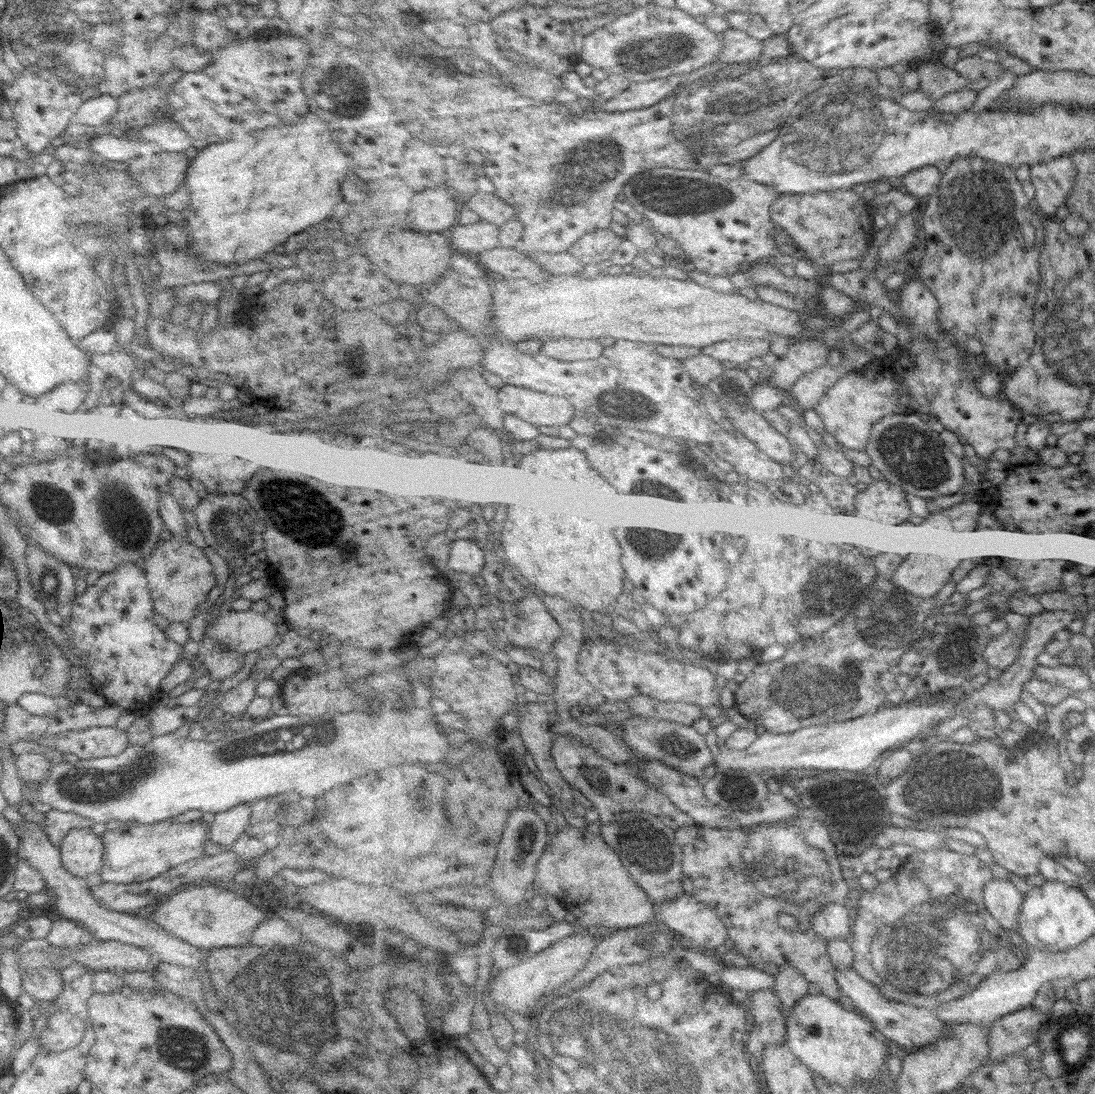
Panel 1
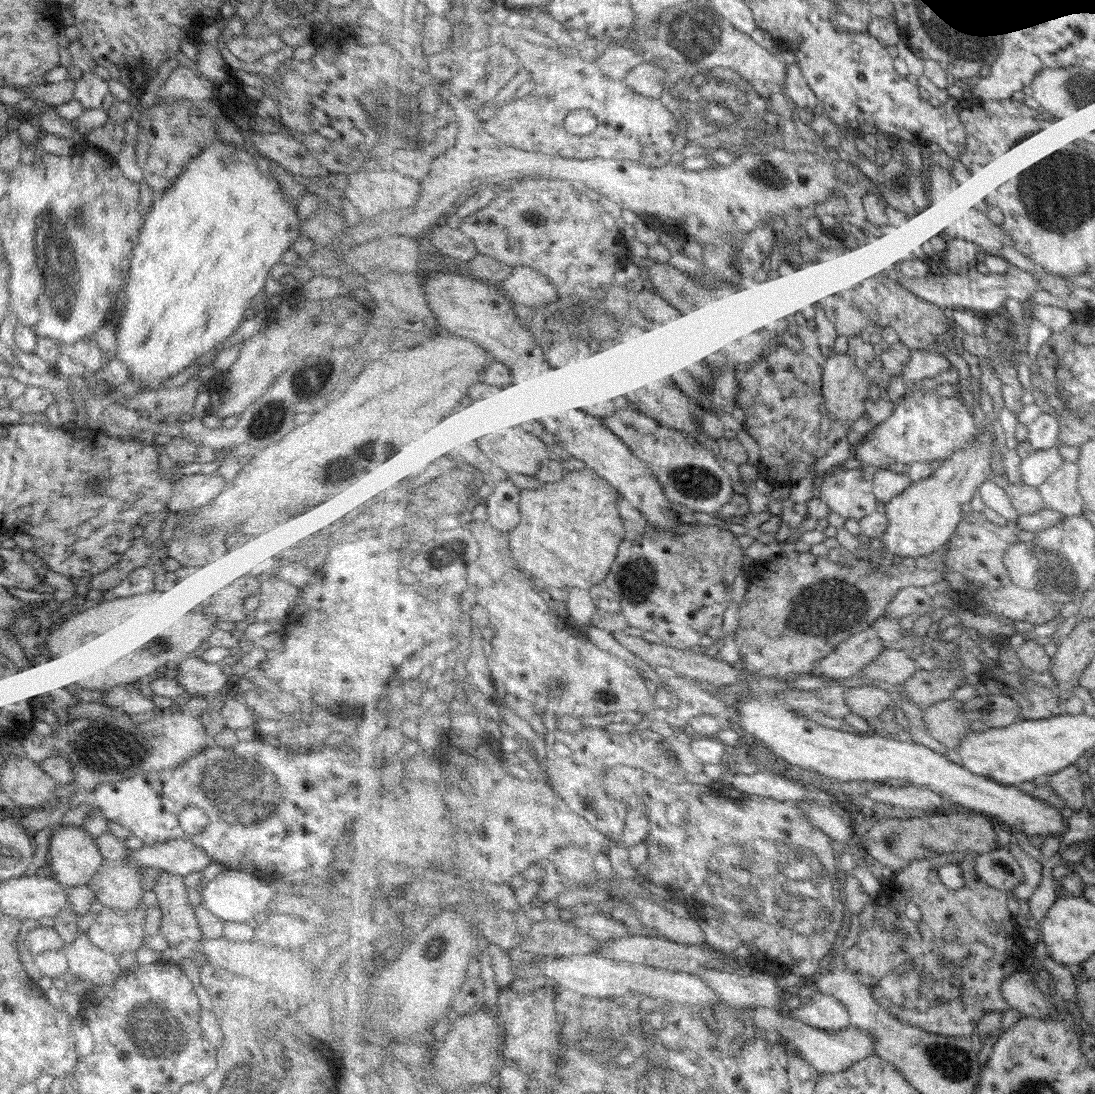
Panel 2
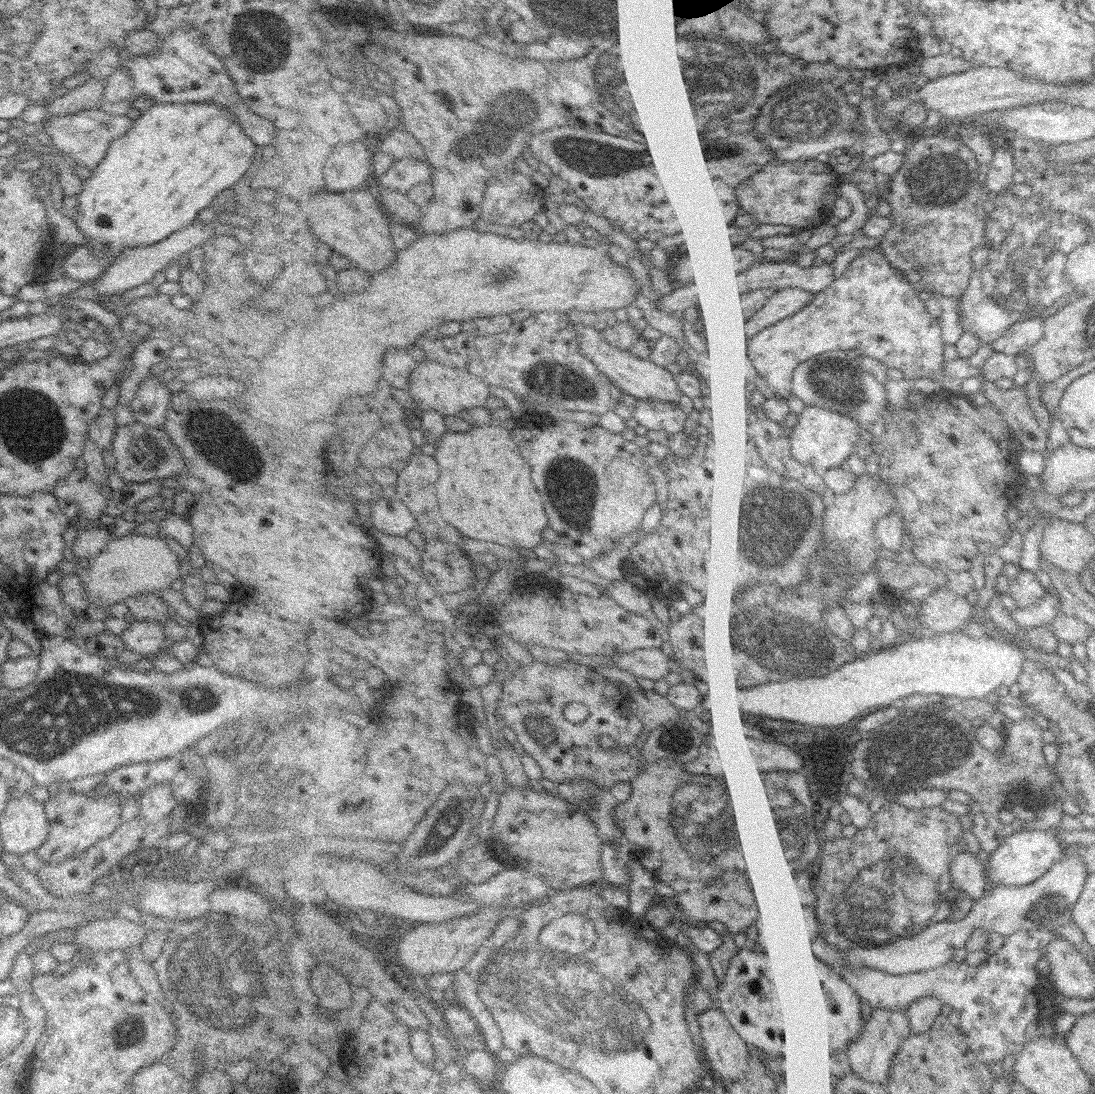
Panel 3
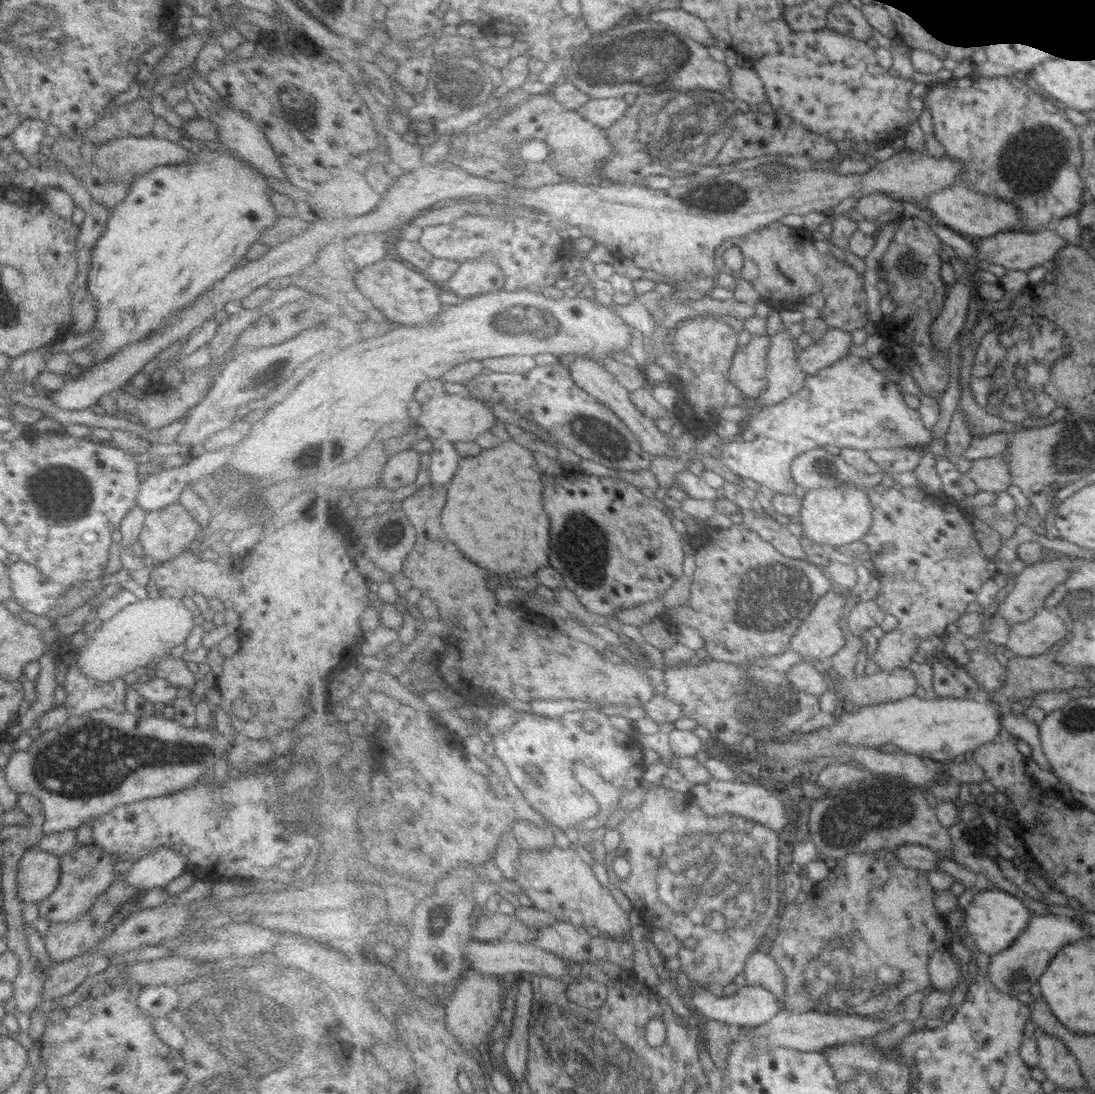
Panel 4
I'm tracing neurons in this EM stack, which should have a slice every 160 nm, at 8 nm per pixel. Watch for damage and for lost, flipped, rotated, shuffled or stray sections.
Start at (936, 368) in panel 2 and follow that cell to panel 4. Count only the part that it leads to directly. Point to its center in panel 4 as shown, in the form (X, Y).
(836, 344)

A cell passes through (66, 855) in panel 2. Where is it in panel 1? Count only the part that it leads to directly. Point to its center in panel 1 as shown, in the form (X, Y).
(82, 853)

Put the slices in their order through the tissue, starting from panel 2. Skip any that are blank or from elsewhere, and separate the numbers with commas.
2, 4, 3, 1

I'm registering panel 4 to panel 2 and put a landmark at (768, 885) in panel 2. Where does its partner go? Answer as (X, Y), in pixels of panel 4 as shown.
(710, 880)

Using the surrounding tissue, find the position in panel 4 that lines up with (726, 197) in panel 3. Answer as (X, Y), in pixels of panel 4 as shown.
(709, 256)

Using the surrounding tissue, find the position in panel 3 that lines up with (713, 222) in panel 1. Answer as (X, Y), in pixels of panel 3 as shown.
(636, 192)

